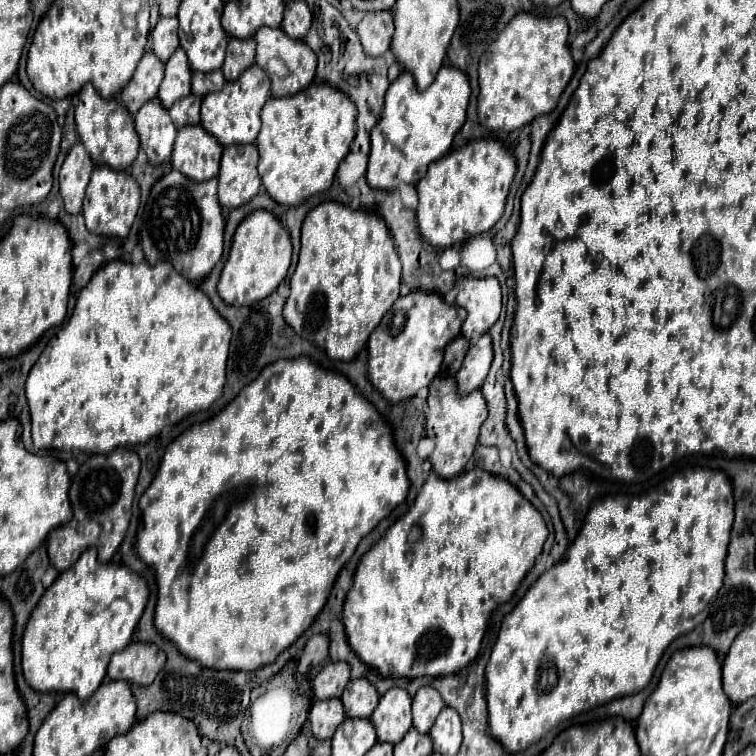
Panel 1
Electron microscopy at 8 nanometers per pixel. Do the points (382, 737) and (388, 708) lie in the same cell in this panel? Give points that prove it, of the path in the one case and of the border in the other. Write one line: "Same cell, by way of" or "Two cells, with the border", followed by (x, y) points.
Same cell, by way of (386, 720)

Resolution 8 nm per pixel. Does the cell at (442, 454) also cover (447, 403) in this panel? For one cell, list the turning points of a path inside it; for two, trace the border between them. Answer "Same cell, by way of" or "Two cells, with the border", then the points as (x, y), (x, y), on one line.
Same cell, by way of (441, 429)

